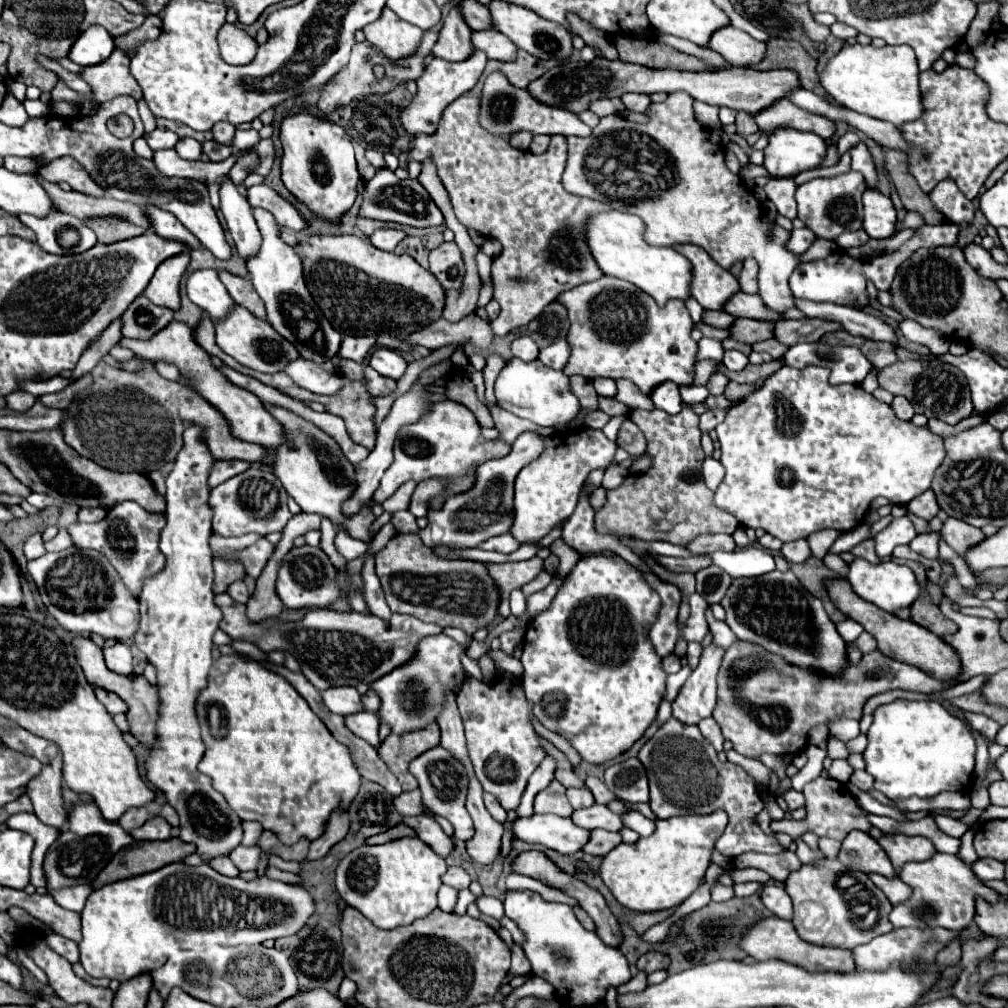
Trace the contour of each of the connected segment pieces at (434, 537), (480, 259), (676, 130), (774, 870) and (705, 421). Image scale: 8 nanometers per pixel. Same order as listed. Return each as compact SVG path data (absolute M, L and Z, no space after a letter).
M524 432L518 436L518 440L512 444L512 452L498 460L488 460L478 468L478 480L472 490L452 496L446 500L442 510L430 510L428 512L428 526L424 532L418 532L422 542L430 548L444 546L444 544L458 544L466 548L480 546L492 536L500 536L510 530L514 514L514 480L518 472L530 464L530 460L536 460L542 454L542 434L538 432Z
M478 250L478 254L476 254L476 266L478 266L480 278L484 282L490 282L490 264L492 264L492 258L488 258L482 250Z
M672 92L660 104L650 104L646 114L648 122L630 122L624 116L606 116L592 130L588 138L566 138L568 142L568 164L564 170L564 188L570 194L586 196L620 212L630 212L642 218L646 224L644 238L654 246L674 246L674 244L696 244L704 248L714 262L722 268L730 268L736 260L754 258L760 266L758 286L760 298L774 312L784 312L794 308L794 296L788 286L788 278L800 264L798 256L788 252L784 244L790 232L774 226L774 236L766 234L766 218L762 204L744 186L740 176L732 174L724 164L726 150L722 144L710 140L710 130L706 130L694 116L694 98L686 92Z
M786 850L782 854L774 854L774 856L746 852L734 860L734 866L736 864L738 864L738 868L760 868L760 870L768 872L772 876L772 880L778 880L778 882L784 882L790 876L790 872L794 872L802 866L798 856L790 850Z
M712 408L712 410L704 412L700 416L700 430L708 434L710 430L714 430L724 420L724 416L726 416L726 410L722 410L722 408Z

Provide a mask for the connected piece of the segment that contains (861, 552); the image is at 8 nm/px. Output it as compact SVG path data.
M866 540L866 542L860 542L858 546L854 546L850 550L856 558L866 558L866 560L872 560L872 564L880 564L881 559L876 556L874 552L874 540Z

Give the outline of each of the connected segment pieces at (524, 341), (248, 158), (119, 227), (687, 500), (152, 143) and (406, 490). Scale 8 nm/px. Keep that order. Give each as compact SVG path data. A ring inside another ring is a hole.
M520 336L518 340L512 342L512 352L516 358L524 360L524 362L532 362L538 358L538 346L534 344L534 340L530 340L528 336Z
M254 150L248 152L246 156L242 156L242 158L234 164L234 168L230 170L230 176L232 176L234 184L242 184L244 178L250 174L250 168L252 168L256 162L258 162L258 156L256 156Z
M98 218L98 220L88 220L86 224L94 230L100 244L114 244L114 242L128 240L128 238L144 234L142 228L138 228L138 226L134 226L134 224L126 222L126 220Z
M688 404L682 406L682 412L676 416L670 416L662 410L632 410L630 420L644 432L648 440L646 454L652 458L652 464L648 472L626 476L624 482L614 488L606 490L606 504L596 512L594 528L598 534L610 534L610 536L634 536L640 540L664 540L670 544L686 546L690 540L694 540L698 534L714 534L714 532L726 532L734 534L734 530L740 526L738 520L734 520L732 514L722 512L714 506L714 492L706 488L702 480L702 462L704 452L700 446L700 430L698 430L698 416L692 412Z
M156 128L156 130L150 132L150 134L146 134L144 138L146 138L146 142L148 142L148 146L150 146L152 150L174 148L176 142L180 140L180 136L178 136L176 132L172 132L172 130L160 130L160 128Z
M406 482L402 488L396 490L394 496L390 496L388 500L382 502L384 512L396 512L396 510L408 510L410 506L410 494L414 492L416 484L414 482Z

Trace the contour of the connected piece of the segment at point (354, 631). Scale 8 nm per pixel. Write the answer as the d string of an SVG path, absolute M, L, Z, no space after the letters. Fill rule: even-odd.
M218 594L214 602L222 610L220 630L224 630L232 640L248 640L264 652L290 652L298 660L300 672L320 692L334 686L370 686L374 680L386 676L394 668L400 668L402 664L410 662L416 656L416 648L422 638L442 634L440 626L426 624L406 614L394 614L392 620L386 622L374 614L334 610L310 610L300 622L280 622L274 618L260 624L252 624L246 618L246 606L230 606L228 594Z

